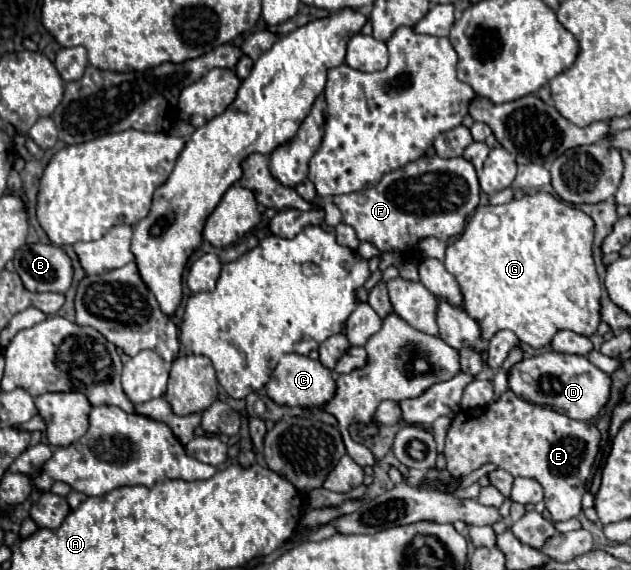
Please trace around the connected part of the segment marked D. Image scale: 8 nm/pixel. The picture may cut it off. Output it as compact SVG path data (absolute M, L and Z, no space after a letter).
M556 351L540 353L516 363L508 373L508 385L524 401L552 407L554 411L564 413L576 421L594 419L610 395L610 375L594 367L582 355L566 355Z

